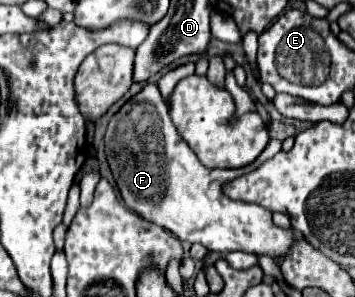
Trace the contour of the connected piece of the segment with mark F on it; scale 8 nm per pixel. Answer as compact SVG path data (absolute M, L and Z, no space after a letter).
M148 84L132 100L128 100L116 116L112 116L104 144L106 158L124 204L144 220L172 232L182 242L198 242L216 252L240 250L256 256L284 258L300 238L294 228L276 226L272 222L270 210L258 204L230 200L218 190L222 180L252 172L262 162L278 154L282 148L280 140L270 140L264 152L248 166L228 170L206 168L190 150L190 146L178 136L158 86Z

